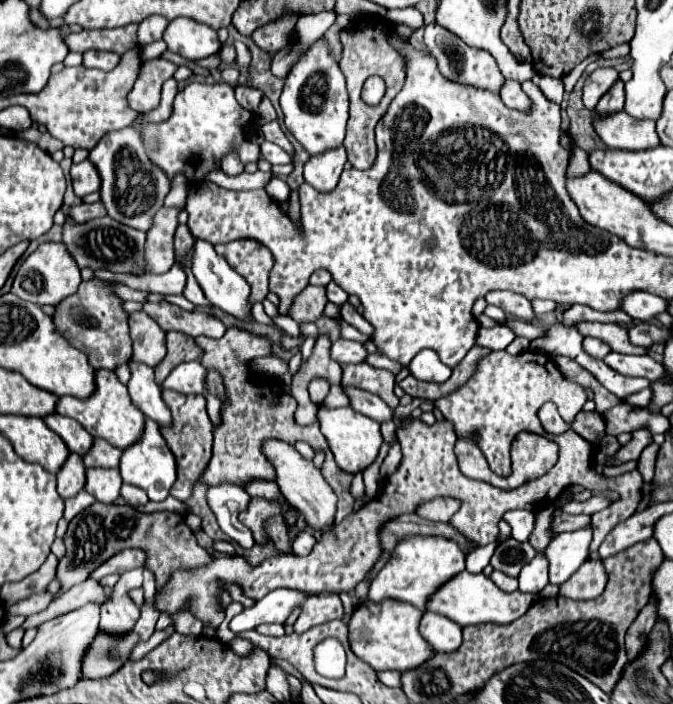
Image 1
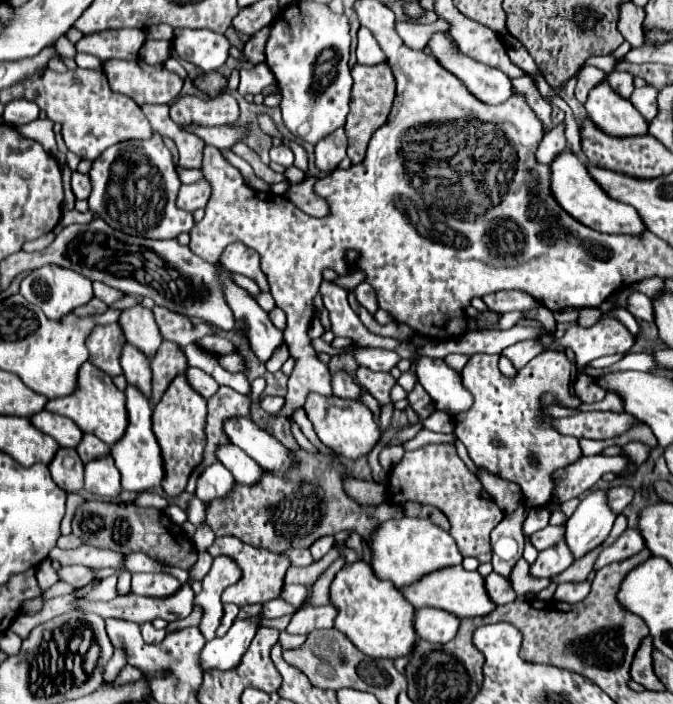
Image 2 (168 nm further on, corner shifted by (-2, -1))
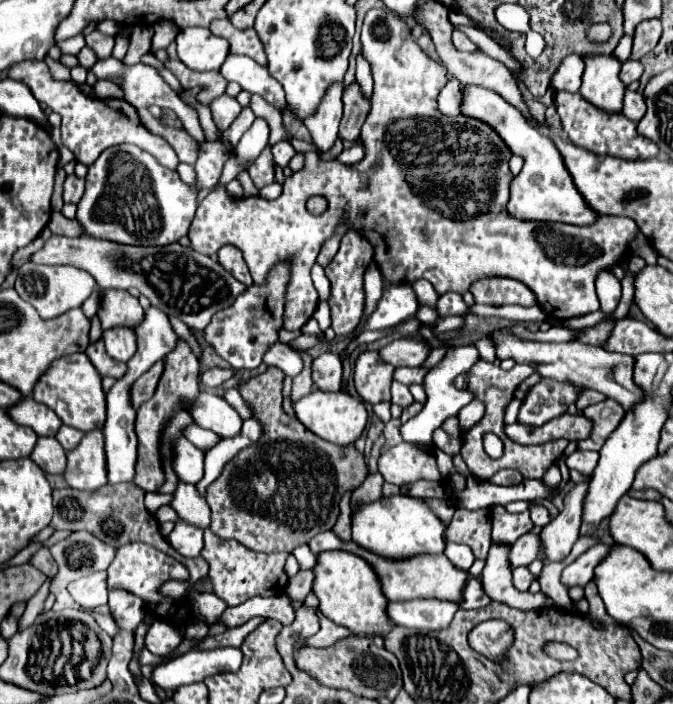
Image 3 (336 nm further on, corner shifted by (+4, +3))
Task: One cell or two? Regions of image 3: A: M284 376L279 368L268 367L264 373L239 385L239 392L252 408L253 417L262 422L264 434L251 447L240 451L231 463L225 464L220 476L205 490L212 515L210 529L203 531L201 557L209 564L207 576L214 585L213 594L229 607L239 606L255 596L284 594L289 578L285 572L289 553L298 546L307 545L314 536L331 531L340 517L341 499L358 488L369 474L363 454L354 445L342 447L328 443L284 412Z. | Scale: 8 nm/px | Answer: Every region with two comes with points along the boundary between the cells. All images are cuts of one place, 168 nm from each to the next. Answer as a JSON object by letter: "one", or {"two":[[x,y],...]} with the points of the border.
{"A":{"two":[[209,529],[220,537],[236,539],[256,551],[286,551],[288,553]]}}

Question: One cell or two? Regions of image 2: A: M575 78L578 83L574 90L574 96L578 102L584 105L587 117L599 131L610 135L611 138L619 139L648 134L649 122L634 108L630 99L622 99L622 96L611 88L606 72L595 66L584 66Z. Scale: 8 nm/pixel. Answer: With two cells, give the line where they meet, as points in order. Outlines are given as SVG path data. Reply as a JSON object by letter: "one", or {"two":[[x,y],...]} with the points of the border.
{"A":{"two":[[607,77],[602,79],[587,94],[583,104]]}}

